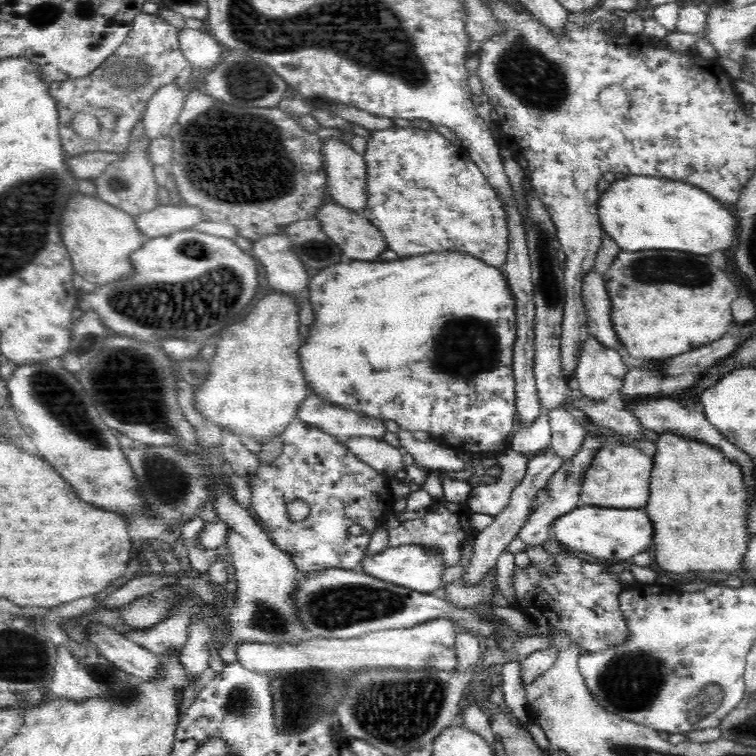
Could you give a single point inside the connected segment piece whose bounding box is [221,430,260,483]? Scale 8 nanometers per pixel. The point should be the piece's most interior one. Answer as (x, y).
(244, 463)

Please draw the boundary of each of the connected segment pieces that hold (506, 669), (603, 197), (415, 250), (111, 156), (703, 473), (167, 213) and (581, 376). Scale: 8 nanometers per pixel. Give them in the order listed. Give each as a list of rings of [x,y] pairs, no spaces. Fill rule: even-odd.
[[[512,660],[503,664],[502,690],[504,700],[508,708],[513,712],[525,726],[529,724],[528,713],[526,710],[526,693],[525,686],[522,683],[522,661]]]
[[[628,176],[616,179],[605,192],[599,194],[596,203],[599,224],[603,232],[618,244],[621,250],[636,252],[652,248],[670,248],[670,250],[688,250],[694,254],[710,254],[714,250],[730,248],[734,242],[734,214],[726,206],[718,204],[714,198],[706,198],[706,192],[690,184],[667,180],[660,177]]]
[[[386,127],[381,131],[371,131],[367,140],[366,152],[363,154],[366,161],[366,206],[360,214],[367,218],[382,234],[388,245],[388,249],[397,252],[401,258],[410,257],[411,255],[428,254],[436,250],[452,250],[465,251],[468,254],[476,255],[480,259],[484,259],[486,263],[492,263],[493,266],[502,268],[506,264],[508,252],[508,215],[506,209],[502,205],[502,201],[498,200],[498,193],[494,192],[490,183],[486,180],[486,175],[479,169],[479,166],[472,160],[470,153],[466,147],[458,147],[446,140],[442,134],[434,129],[423,130],[416,127]]]
[[[87,152],[78,156],[68,156],[66,167],[77,179],[94,179],[100,176],[107,166],[115,162],[121,153],[116,152]]]
[[[662,434],[662,436],[658,438],[656,446],[658,446],[658,452],[656,452],[656,456],[653,458],[654,466],[651,473],[652,482],[650,482],[649,488],[650,496],[644,507],[644,511],[653,521],[655,530],[655,537],[652,543],[654,544],[654,558],[656,558],[656,564],[664,571],[678,574],[684,574],[690,571],[703,572],[704,574],[710,574],[711,572],[722,572],[723,575],[727,573],[740,574],[740,564],[742,564],[742,560],[744,560],[744,556],[746,556],[746,550],[751,540],[747,538],[745,532],[745,516],[749,498],[748,486],[746,486],[744,479],[742,479],[742,469],[740,469],[740,465],[728,460],[717,448],[709,444],[704,444],[703,442],[698,442],[697,440],[692,440],[687,436],[680,436],[679,434]]]
[[[158,205],[154,210],[140,213],[134,218],[134,223],[142,231],[142,235],[151,239],[188,229],[201,220],[203,216],[197,208]]]
[[[589,334],[575,373],[578,390],[590,401],[606,402],[624,383],[628,368],[618,351],[602,345]]]

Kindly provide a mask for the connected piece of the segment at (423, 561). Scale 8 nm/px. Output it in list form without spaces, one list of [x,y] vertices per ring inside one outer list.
[[[404,545],[399,547],[388,546],[383,551],[366,557],[361,561],[362,571],[375,578],[375,580],[386,581],[389,584],[400,585],[406,589],[415,590],[418,593],[431,593],[443,586],[442,572],[444,572],[441,558],[435,556],[429,550],[423,550],[418,545]]]

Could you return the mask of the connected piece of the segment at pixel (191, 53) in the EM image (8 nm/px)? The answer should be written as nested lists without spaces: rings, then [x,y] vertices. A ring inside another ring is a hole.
[[[186,26],[180,31],[180,47],[185,57],[202,73],[211,70],[222,61],[220,42],[216,41],[212,34],[205,28],[190,29]]]

